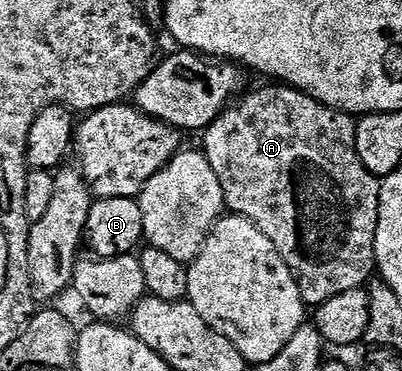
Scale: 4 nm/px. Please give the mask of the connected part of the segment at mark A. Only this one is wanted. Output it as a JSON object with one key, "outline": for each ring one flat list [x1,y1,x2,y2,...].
{"outline":[[272,86,276,88,260,88,249,96,241,95,240,104,229,103,220,116,208,128,203,129,204,145,202,151,204,157,210,162,210,170,218,174,218,182,222,182,222,194,224,195,224,207,229,213,245,216,270,242,274,242,274,250,282,254,282,262,290,266,294,278,298,282,298,290,302,294,305,305,319,306,338,294,346,294,346,290,364,288,368,281,373,279,376,267,376,231,378,230,378,210,380,209,381,177,370,174,366,166,362,166,362,158,358,158,356,149,356,120,347,112,339,112,322,102,318,102,313,96,306,95,296,88,287,86]]}

